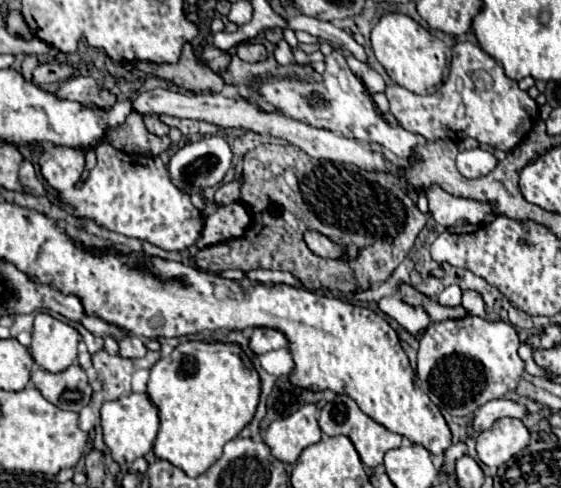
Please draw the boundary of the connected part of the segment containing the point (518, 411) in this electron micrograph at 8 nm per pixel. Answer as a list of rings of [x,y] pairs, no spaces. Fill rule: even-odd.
[[[491,400],[487,404],[483,404],[475,418],[473,418],[473,432],[475,434],[481,434],[483,430],[491,428],[493,422],[497,422],[499,418],[523,418],[527,416],[527,410],[523,404],[517,404],[517,402],[511,402],[511,400]]]

